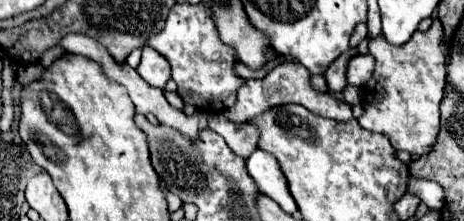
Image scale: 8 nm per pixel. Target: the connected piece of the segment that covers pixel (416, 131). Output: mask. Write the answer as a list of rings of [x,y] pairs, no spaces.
[[[434,19],[428,31],[416,31],[404,45],[388,43],[382,33],[370,39],[376,69],[364,87],[364,115],[358,123],[368,131],[388,135],[394,149],[418,155],[428,153],[436,141],[440,129],[440,101],[446,85],[446,51],[442,37],[442,23]]]

